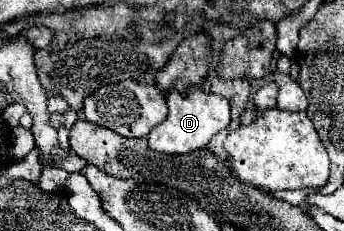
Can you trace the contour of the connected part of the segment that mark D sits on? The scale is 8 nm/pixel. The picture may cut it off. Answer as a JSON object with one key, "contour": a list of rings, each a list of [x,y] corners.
{"contour":[[[190,88],[184,96],[178,90],[170,90],[166,94],[166,104],[170,108],[166,120],[152,128],[148,134],[150,148],[162,154],[186,154],[200,150],[210,142],[214,134],[228,128],[230,124],[230,104],[216,94],[204,92],[202,88]]]}

